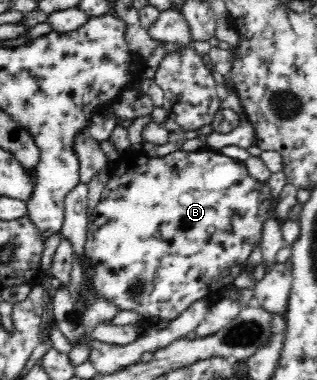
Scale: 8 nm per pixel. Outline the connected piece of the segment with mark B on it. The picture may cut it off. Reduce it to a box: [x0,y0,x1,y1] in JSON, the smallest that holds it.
[74,148,272,323]

